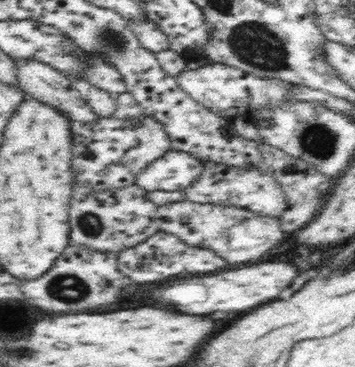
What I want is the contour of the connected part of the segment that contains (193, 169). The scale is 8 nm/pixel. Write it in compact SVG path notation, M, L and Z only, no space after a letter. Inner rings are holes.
M169 150L159 160L148 164L145 170L137 176L135 184L153 192L153 190L181 191L189 188L195 179L198 179L204 168L204 162L195 159L189 153Z

